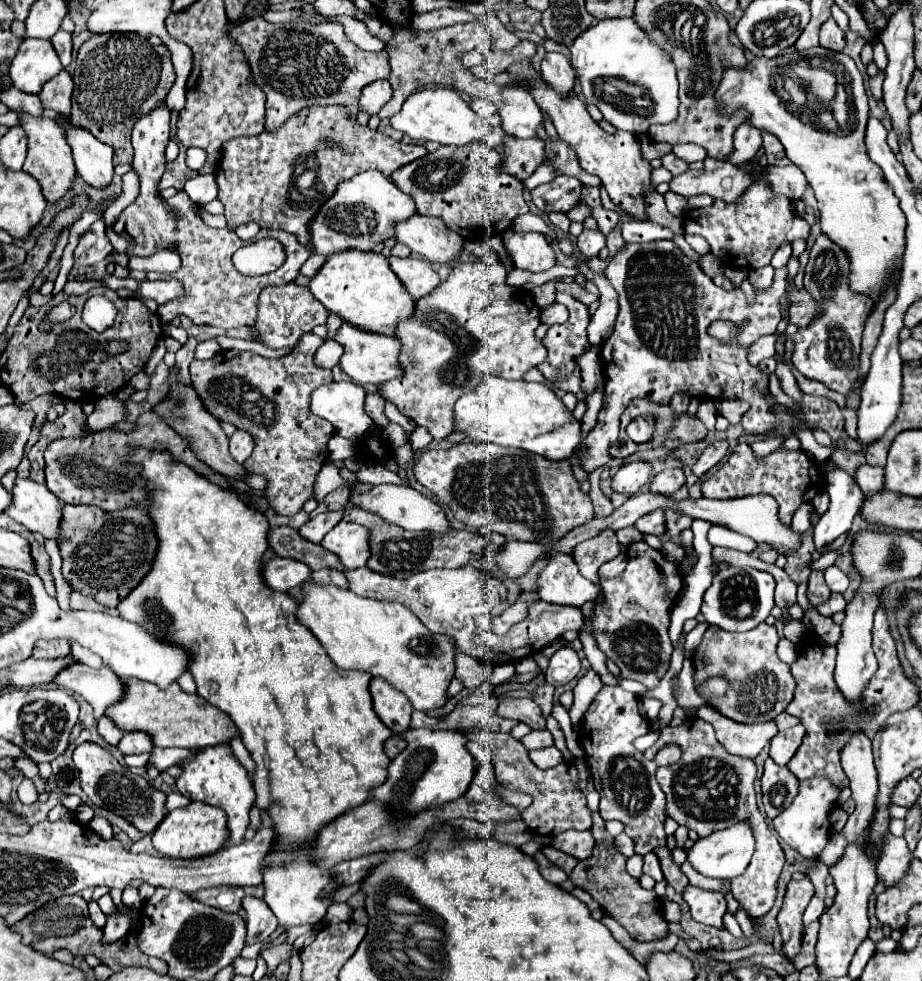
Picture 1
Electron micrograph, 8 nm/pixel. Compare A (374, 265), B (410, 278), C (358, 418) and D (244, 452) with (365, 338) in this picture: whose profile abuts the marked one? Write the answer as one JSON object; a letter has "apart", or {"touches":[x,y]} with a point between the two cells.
{"A":{"touches":[367,330]},"B":"apart","C":{"touches":[356,382]},"D":"apart"}

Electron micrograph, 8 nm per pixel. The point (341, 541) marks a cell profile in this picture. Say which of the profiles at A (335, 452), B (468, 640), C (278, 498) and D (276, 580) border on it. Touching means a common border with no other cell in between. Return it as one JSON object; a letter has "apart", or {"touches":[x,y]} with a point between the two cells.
{"A":"apart","B":{"touches":[355,568]},"C":"apart","D":"apart"}

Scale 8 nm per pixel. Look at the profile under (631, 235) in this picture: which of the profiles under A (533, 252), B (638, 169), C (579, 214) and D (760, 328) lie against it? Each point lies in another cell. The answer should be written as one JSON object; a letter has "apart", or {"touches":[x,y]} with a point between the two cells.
{"A":"apart","B":{"touches":[639,220]},"C":"apart","D":{"touches":[648,242]}}

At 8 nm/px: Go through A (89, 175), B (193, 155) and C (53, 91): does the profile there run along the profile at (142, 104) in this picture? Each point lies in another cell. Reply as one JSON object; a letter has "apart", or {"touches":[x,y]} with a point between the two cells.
{"A":{"touches":[97,140]},"B":"apart","C":{"touches":[70,96]}}

